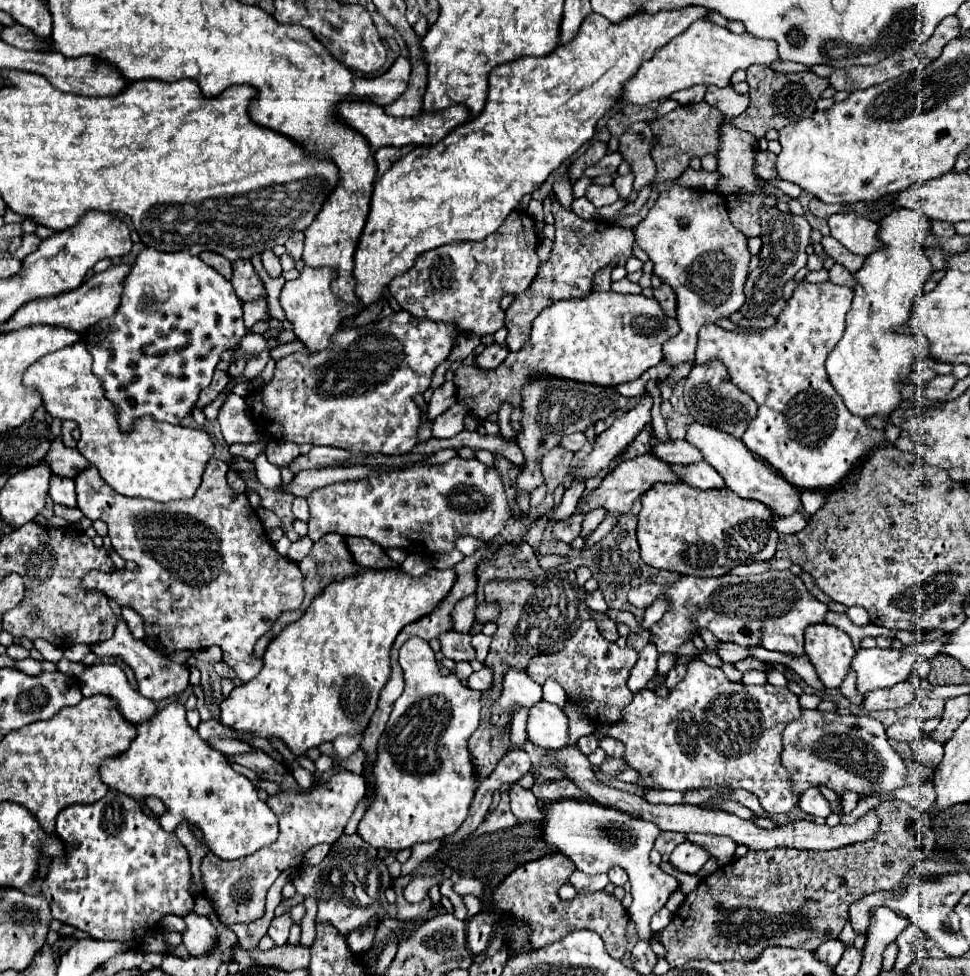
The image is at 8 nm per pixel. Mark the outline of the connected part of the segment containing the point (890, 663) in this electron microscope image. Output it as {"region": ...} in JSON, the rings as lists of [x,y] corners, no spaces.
{"region":[[[943,634],[937,640],[931,642],[919,642],[913,646],[903,646],[901,650],[881,650],[881,648],[869,648],[869,650],[859,650],[851,662],[851,668],[857,672],[857,690],[861,694],[867,694],[871,690],[877,688],[887,688],[893,686],[897,682],[903,682],[909,678],[909,672],[913,668],[913,664],[917,660],[931,660],[935,658],[941,650],[943,650],[943,642],[947,642],[947,638],[951,638],[951,634]]]}

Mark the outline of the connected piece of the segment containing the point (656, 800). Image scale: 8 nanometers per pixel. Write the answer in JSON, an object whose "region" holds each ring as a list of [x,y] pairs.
{"region":[[[649,790],[644,793],[643,797],[652,804],[681,804],[684,798],[684,793],[681,791],[664,790],[653,791]]]}

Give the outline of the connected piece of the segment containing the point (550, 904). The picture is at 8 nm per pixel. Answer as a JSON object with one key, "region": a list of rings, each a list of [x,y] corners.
{"region":[[[551,854],[551,856],[545,856],[545,858],[519,866],[515,872],[511,872],[503,880],[503,884],[499,884],[493,890],[493,902],[491,902],[493,912],[485,910],[467,922],[469,950],[473,954],[481,954],[487,948],[487,944],[491,940],[491,928],[497,922],[497,912],[505,912],[505,914],[513,914],[515,918],[525,920],[533,928],[533,932],[531,932],[533,948],[547,946],[555,940],[565,938],[567,934],[571,934],[575,930],[593,930],[603,938],[607,952],[613,958],[621,958],[625,954],[625,946],[627,946],[627,940],[625,940],[625,928],[629,924],[627,910],[613,894],[607,894],[605,890],[577,892],[577,896],[573,900],[561,900],[559,888],[569,882],[569,876],[573,872],[575,872],[573,862],[569,858],[563,858],[563,854]]]}

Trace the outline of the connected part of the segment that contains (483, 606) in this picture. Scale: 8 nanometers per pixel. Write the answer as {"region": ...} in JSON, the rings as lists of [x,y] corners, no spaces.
{"region":[[[481,602],[475,606],[475,620],[485,624],[493,622],[500,614],[499,605],[496,603]]]}

